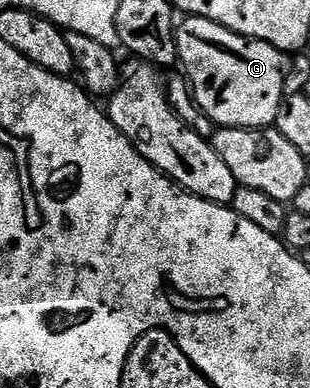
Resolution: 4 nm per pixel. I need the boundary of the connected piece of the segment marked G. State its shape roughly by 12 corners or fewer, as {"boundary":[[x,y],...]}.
{"boundary":[[185,17],[177,57],[218,128],[272,128],[286,56]]}

